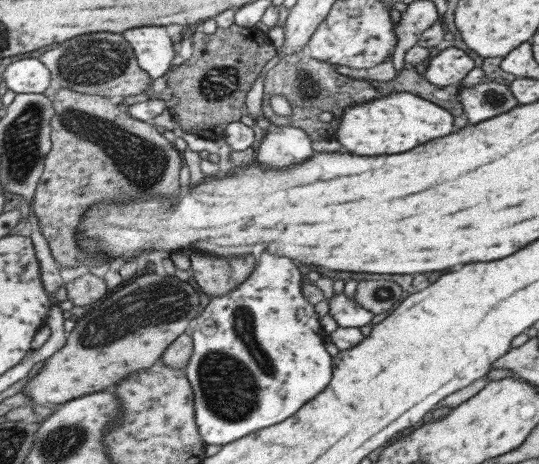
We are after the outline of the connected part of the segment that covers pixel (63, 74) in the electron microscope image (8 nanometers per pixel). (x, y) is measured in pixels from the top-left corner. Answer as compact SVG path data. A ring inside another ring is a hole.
M93 32L75 36L45 50L38 59L47 67L55 86L73 89L73 92L102 96L112 101L135 94L150 94L152 78L137 66L133 51L122 34Z

